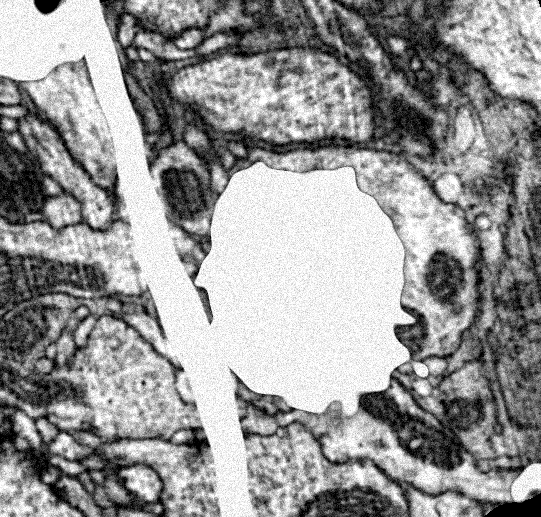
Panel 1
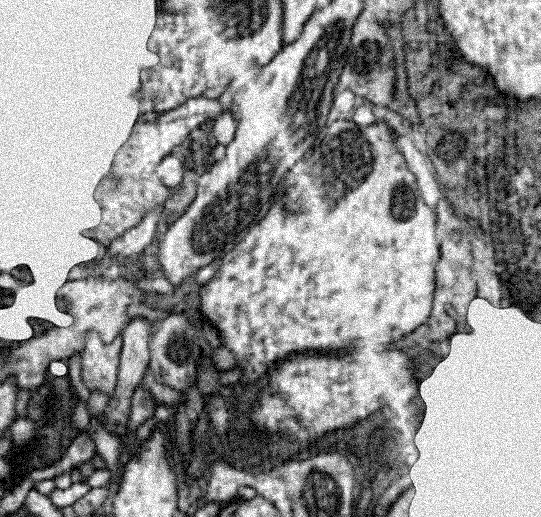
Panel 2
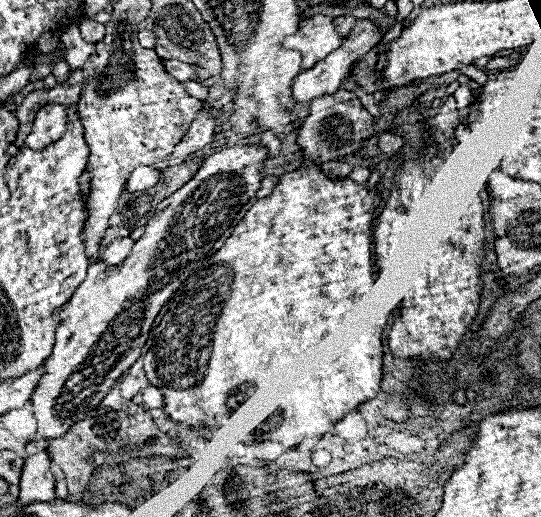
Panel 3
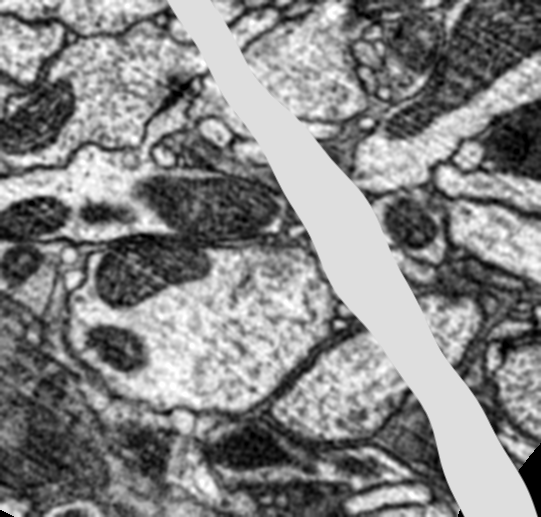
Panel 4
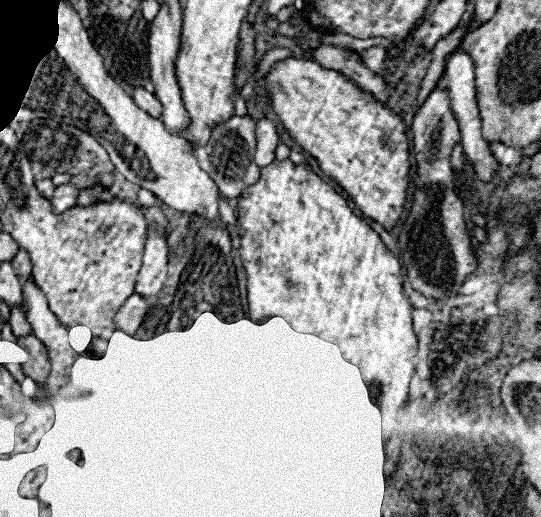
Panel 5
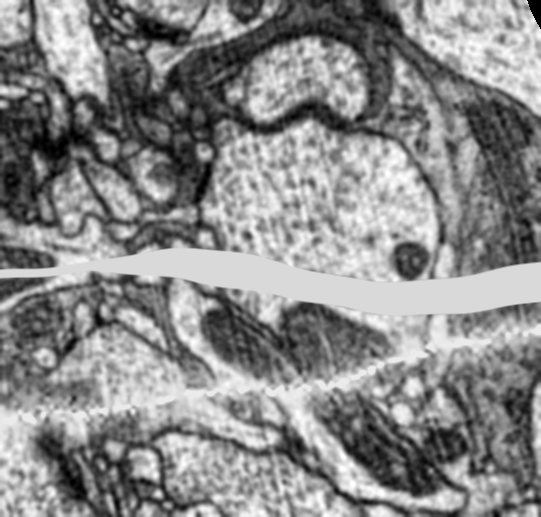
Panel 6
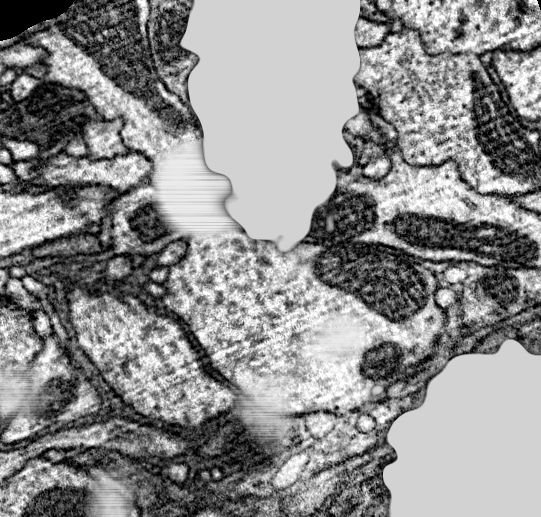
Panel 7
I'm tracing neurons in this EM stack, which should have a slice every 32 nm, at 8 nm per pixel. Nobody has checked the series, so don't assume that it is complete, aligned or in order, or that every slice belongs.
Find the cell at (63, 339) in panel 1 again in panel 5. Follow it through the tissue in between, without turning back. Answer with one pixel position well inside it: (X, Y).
(64, 197)

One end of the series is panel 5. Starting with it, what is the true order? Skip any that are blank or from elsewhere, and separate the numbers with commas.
5, 4, 1, 7, 3, 2, 6

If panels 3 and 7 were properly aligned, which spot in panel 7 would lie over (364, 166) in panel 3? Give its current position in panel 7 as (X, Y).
(150, 268)

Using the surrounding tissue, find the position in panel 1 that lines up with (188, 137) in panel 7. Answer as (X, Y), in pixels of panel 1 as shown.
(110, 277)

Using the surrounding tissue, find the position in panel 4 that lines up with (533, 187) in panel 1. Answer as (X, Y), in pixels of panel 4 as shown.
(116, 479)

